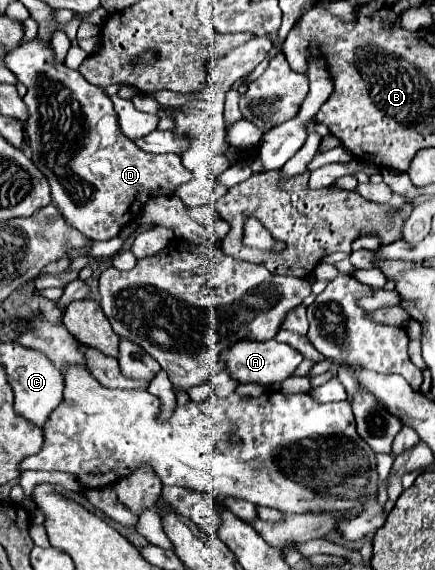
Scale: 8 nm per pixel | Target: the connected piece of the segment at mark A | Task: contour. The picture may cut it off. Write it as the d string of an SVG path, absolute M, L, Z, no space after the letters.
M241 339L241 341L235 341L227 351L223 351L223 355L219 355L219 361L225 363L225 369L231 373L235 381L239 381L239 385L255 383L255 385L271 387L291 377L299 367L299 363L303 361L303 355L285 343L277 343L275 339L271 341Z

